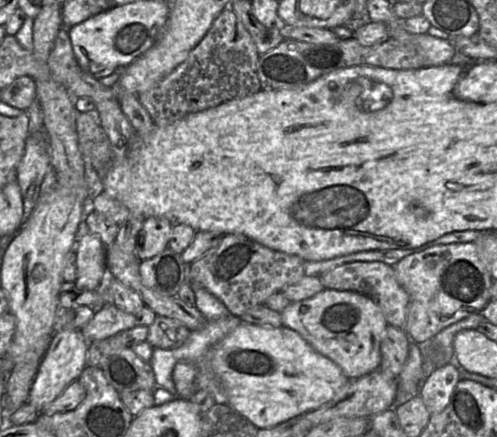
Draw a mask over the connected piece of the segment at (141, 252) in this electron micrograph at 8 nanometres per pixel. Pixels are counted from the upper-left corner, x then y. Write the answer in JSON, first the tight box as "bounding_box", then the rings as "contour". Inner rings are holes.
{"bounding_box":[136,217,173,261],"contour":[[[151,217],[144,221],[138,236],[136,256],[145,261],[168,248],[173,225],[166,219]]]}

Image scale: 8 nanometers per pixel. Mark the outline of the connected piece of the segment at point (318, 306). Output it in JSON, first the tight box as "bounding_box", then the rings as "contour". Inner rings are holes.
{"bounding_box":[281,289,388,381],"contour":[[[325,289],[310,299],[291,303],[281,315],[283,327],[299,333],[317,352],[336,363],[351,381],[380,368],[381,341],[388,323],[369,297]]]}

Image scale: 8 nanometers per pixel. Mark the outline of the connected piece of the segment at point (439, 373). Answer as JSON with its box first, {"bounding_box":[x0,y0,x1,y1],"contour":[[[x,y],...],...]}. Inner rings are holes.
{"bounding_box":[419,364,459,414],"contour":[[[447,364],[435,370],[422,383],[419,394],[431,414],[438,414],[446,408],[459,380],[459,367]]]}

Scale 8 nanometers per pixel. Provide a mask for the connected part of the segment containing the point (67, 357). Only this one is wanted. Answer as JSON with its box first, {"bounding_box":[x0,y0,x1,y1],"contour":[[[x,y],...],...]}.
{"bounding_box":[27,328,89,413],"contour":[[[64,328],[55,332],[33,379],[27,403],[42,413],[71,383],[78,381],[87,366],[89,343],[83,337],[82,331],[76,329]]]}

